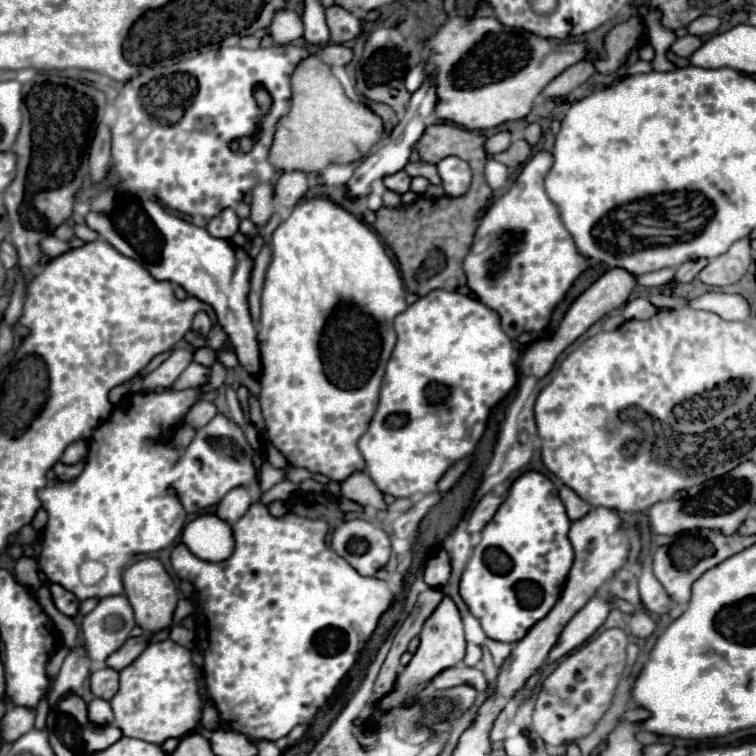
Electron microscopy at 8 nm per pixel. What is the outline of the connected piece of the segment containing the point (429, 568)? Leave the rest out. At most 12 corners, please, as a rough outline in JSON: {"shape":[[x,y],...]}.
{"shape":[[445,549],[433,553],[425,563],[425,583],[443,587],[451,565]]}

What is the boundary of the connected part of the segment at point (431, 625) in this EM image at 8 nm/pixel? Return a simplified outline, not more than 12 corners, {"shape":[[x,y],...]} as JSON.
{"shape":[[445,597],[421,631],[421,645],[359,731],[377,713],[409,707],[441,671],[465,655],[463,621]]}

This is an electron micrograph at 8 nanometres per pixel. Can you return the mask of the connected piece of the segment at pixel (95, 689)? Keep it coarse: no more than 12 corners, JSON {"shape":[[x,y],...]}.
{"shape":[[103,667],[91,673],[91,693],[113,699],[119,673]]}

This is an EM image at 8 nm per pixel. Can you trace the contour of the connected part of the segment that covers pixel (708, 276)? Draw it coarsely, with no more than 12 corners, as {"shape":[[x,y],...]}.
{"shape":[[743,237],[699,273],[711,287],[737,283],[751,263]]}

